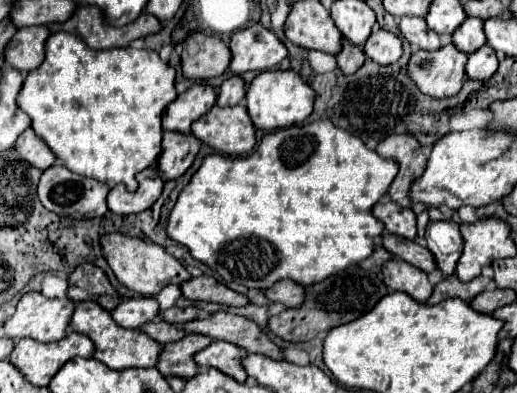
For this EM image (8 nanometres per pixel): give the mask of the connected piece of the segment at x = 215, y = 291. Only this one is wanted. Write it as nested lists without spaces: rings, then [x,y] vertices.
[[[200,275],[196,279],[190,279],[180,285],[180,291],[190,301],[212,301],[218,305],[228,307],[244,307],[248,305],[248,299],[232,289],[228,289],[224,283],[216,281],[214,277]]]

